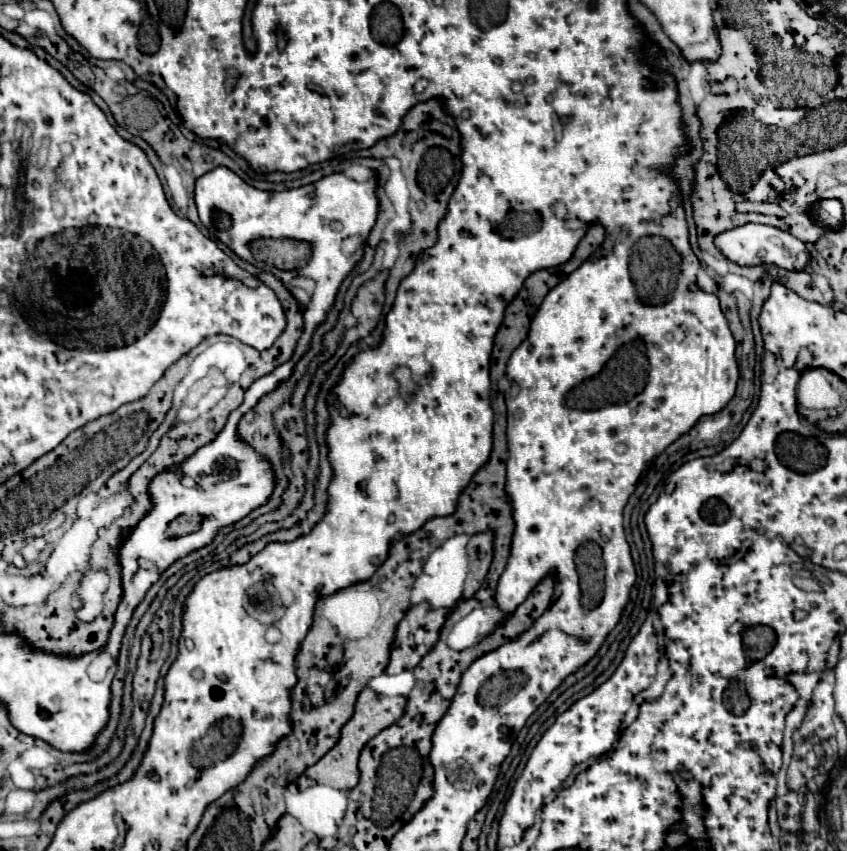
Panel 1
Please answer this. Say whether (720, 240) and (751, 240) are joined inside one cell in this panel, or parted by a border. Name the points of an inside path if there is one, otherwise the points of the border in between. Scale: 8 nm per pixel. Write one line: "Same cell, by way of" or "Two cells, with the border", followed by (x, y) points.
Same cell, by way of (732, 238)

